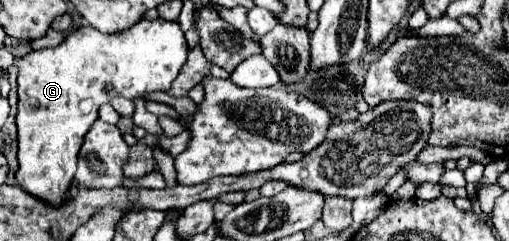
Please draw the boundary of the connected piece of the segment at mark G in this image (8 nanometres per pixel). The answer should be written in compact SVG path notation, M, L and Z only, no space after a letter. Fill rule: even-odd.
M140 20L132 28L118 34L102 34L96 28L84 26L74 30L66 40L54 48L32 50L24 58L16 60L18 66L17 94L18 111L16 115L18 139L18 170L16 180L22 190L34 198L48 204L64 204L68 200L70 182L76 174L78 150L84 142L86 132L98 118L100 104L114 96L124 96L128 100L144 98L148 92L166 92L172 80L178 76L180 68L188 58L188 44L180 24L174 20Z

